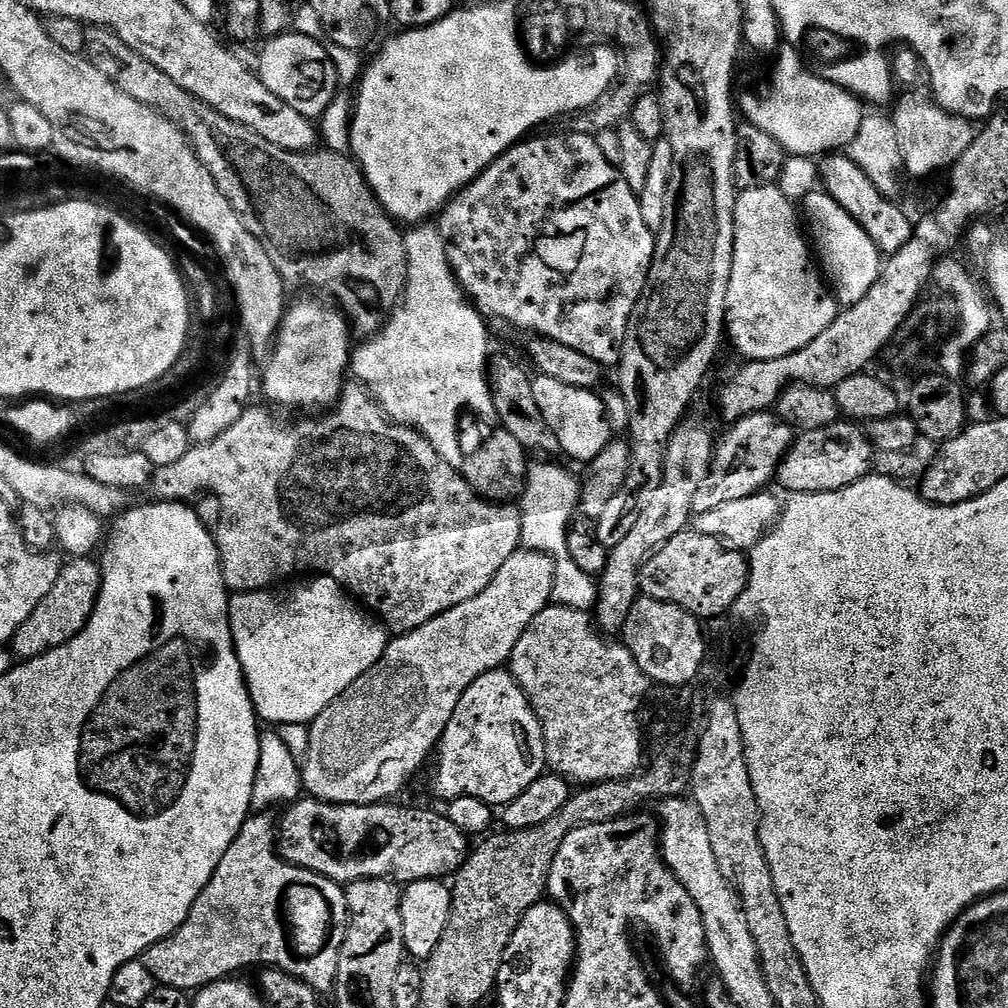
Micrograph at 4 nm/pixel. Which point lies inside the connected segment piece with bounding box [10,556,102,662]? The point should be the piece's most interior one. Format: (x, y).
(64, 613)

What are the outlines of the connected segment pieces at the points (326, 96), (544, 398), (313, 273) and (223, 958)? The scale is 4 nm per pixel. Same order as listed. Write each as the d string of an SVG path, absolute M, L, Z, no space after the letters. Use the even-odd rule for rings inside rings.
M285 34L273 36L267 41L264 53L258 56L258 75L260 80L278 98L282 98L298 114L319 118L332 104L336 96L338 81L336 79L336 68L332 64L329 49L323 48L320 40L309 36L297 36ZM260 64L260 68L259 68Z
M537 375L532 385L538 410L542 410L542 418L546 418L546 426L554 430L554 438L558 438L558 446L563 455L568 455L572 460L587 462L598 458L598 454L606 450L614 434L608 425L604 401L593 389L566 386L562 382L557 382L555 378L546 378L542 375Z
M91 26L85 27L84 33L86 46L83 55L94 67L102 70L102 74L106 74L106 78L110 78L110 82L122 90L122 94L130 94L134 102L150 106L183 130L184 137L191 142L202 166L210 170L210 178L214 178L218 190L226 194L226 202L234 206L238 218L246 222L246 230L250 230L250 234L262 242L266 254L270 254L270 262L274 262L280 277L289 285L301 284L304 288L317 288L333 296L341 304L337 305L357 337L375 336L404 295L408 259L401 225L385 212L383 203L376 199L376 193L368 185L368 177L360 171L359 163L351 155L331 150L278 150L278 146L270 146L266 138L258 138L258 134L246 130L246 126L215 112L210 105L203 104L182 90L174 78L162 74L162 70L146 62L142 54L130 50L130 46L126 46L118 34L108 28Z
M268 814L249 815L248 820L240 825L238 838L234 838L231 846L224 850L222 862L216 864L207 886L200 889L182 926L175 934L161 938L143 952L146 970L154 974L157 985L192 994L219 980L235 977L243 968L260 964L281 968L286 974L306 982L318 993L327 994L335 989L338 955L334 954L334 949L338 936L332 931L335 928L343 929L350 919L346 891L322 874L286 863L276 850L277 821L270 817Z

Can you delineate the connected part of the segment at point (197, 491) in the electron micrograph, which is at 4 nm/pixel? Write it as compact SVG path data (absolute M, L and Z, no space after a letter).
M359 382L345 383L340 399L331 410L325 411L317 420L300 420L297 424L280 424L276 416L271 416L264 408L249 407L248 411L226 430L214 442L193 444L188 453L170 466L156 469L152 476L150 492L160 502L190 502L202 497L205 493L212 493L221 500L221 524L214 531L216 537L216 551L218 553L218 567L224 575L225 589L233 593L263 592L271 589L279 580L291 581L293 578L303 577L305 574L319 574L334 578L343 586L349 596L355 598L369 613L375 614L380 623L392 634L412 632L418 626L426 626L434 618L438 618L446 610L454 606L462 606L462 602L470 602L486 586L490 586L492 579L506 566L506 558L510 558L521 547L522 518L519 507L515 503L493 504L481 500L472 487L467 484L461 469L450 466L430 446L430 442L415 428L408 428L404 424L393 424L380 410L380 405L372 398L372 393Z

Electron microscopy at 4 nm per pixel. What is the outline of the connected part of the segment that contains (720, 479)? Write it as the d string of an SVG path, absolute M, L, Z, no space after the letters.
M771 411L754 412L735 421L729 428L732 429L725 434L724 441L715 445L708 477L702 482L702 486L698 486L698 494L694 494L693 513L714 510L726 502L735 502L738 498L765 491L771 480L773 483L785 454L794 443L792 425Z

